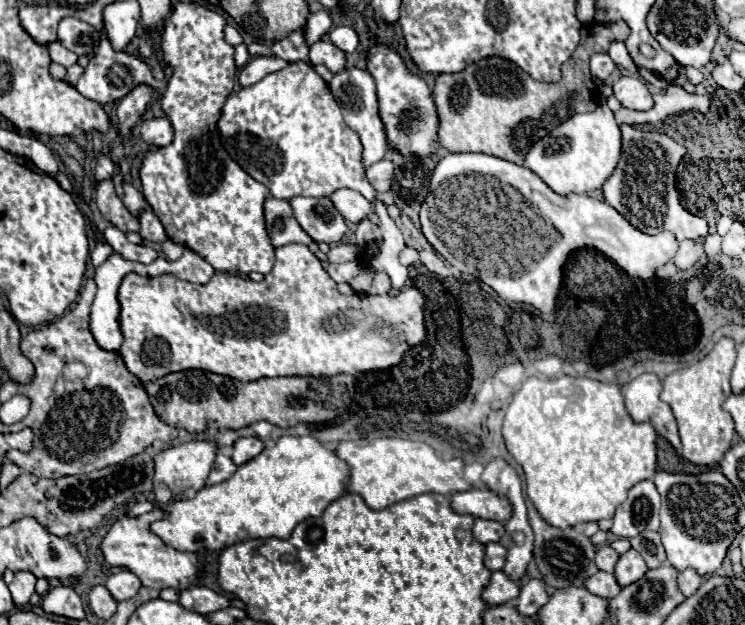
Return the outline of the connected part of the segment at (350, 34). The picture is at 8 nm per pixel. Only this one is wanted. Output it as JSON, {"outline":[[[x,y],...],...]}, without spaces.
{"outline":[[[338,26],[330,32],[330,40],[334,46],[338,46],[340,50],[344,50],[346,54],[354,52],[358,46],[358,36],[350,26]]]}

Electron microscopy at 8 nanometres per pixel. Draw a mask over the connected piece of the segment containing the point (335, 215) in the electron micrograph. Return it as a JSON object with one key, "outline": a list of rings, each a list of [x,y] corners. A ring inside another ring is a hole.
{"outline":[[[296,196],[290,200],[290,206],[298,224],[314,242],[338,244],[348,232],[342,214],[334,208],[330,198]]]}

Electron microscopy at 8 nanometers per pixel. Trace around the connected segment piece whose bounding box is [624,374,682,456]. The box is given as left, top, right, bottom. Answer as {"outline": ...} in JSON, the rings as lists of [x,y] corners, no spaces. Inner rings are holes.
{"outline":[[[642,374],[624,386],[624,404],[634,422],[650,422],[660,436],[664,436],[682,454],[676,418],[666,402],[660,402],[660,378],[656,374]]]}

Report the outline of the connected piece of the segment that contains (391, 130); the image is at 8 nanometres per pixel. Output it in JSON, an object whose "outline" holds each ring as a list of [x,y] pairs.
{"outline":[[[374,46],[368,54],[368,72],[374,76],[380,118],[386,126],[388,140],[400,154],[430,156],[440,148],[438,144],[438,116],[434,106],[434,96],[424,78],[414,76],[406,70],[400,54],[386,46]]]}

